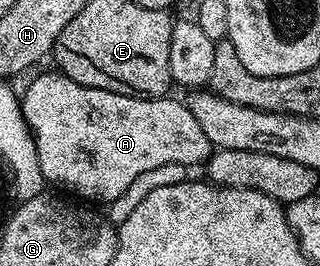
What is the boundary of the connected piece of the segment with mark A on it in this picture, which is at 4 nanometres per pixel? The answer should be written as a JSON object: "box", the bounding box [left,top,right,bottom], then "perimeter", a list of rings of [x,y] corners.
{"box":[20,70,211,202],"perimeter":[[[57,70],[40,73],[27,86],[26,93],[21,93],[20,101],[22,117],[34,138],[43,181],[47,185],[63,184],[79,192],[86,202],[109,202],[120,198],[120,194],[124,194],[124,190],[128,190],[128,186],[132,186],[140,174],[148,174],[148,170],[173,164],[201,165],[211,155],[211,142],[204,130],[200,130],[200,122],[196,122],[189,107],[183,101],[181,104],[178,100],[170,99],[145,100],[99,88],[85,88]]]}

